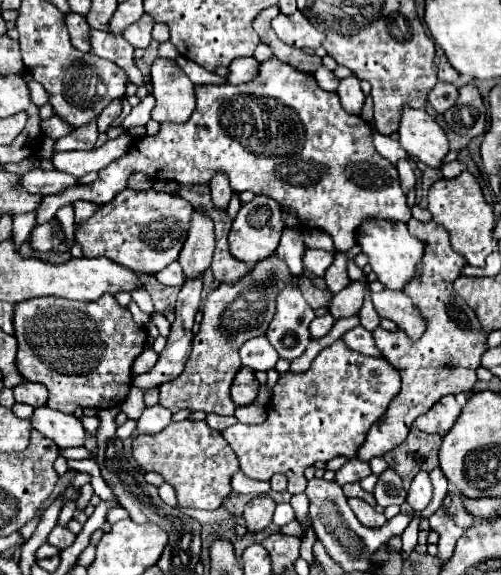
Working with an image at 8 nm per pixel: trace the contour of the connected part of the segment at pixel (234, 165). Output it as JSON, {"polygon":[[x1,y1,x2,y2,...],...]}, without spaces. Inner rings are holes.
{"polygon":[[273,57,261,63,255,81,239,86,196,86,195,97,196,108,187,123,163,123,155,137,137,139,123,157,111,161,105,169,99,171,99,177,91,183,91,187,73,185,55,195,43,197,43,201,35,209,35,223,41,225,51,221,59,207,75,203,79,199,97,205,109,203,119,191,127,187,129,177,135,171,147,173,153,181,177,181,181,185,209,183,217,171,223,171,229,175,231,189,235,193,253,191,255,195,267,195,275,199,279,205,289,207,289,213,293,213,305,229,321,229,329,233,337,251,349,251,355,245,357,229,367,219,389,219,403,223,411,219,411,207,407,205,405,193,401,193,397,167,391,161,379,157,373,147,369,125,361,117,347,113,339,103,339,95,323,91,313,75,295,71,291,65,279,63],[240,94,265,99,231,99]]}

